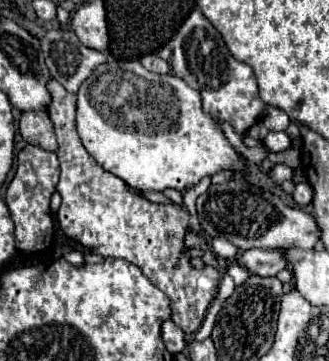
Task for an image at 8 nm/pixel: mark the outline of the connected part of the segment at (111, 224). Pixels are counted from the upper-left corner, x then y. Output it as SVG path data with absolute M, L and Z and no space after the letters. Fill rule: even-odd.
M50 79L50 121L54 123L58 137L58 161L60 161L60 183L58 193L62 195L60 205L60 227L62 231L80 241L92 253L102 257L122 257L138 265L146 277L168 295L172 321L186 333L192 335L200 329L210 301L216 297L220 273L214 267L194 269L188 265L188 257L182 253L182 239L188 229L188 213L178 205L160 205L144 199L130 189L120 177L102 169L84 149L76 133L76 95L68 93L58 81Z

